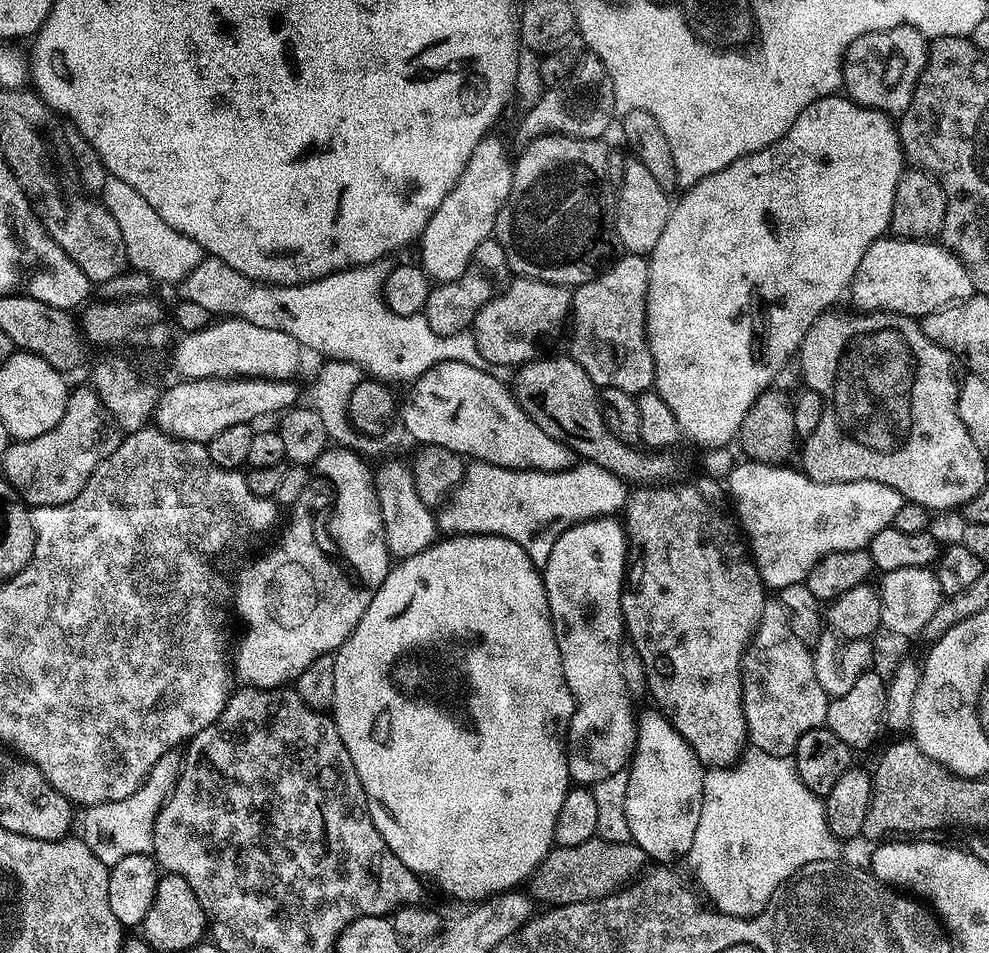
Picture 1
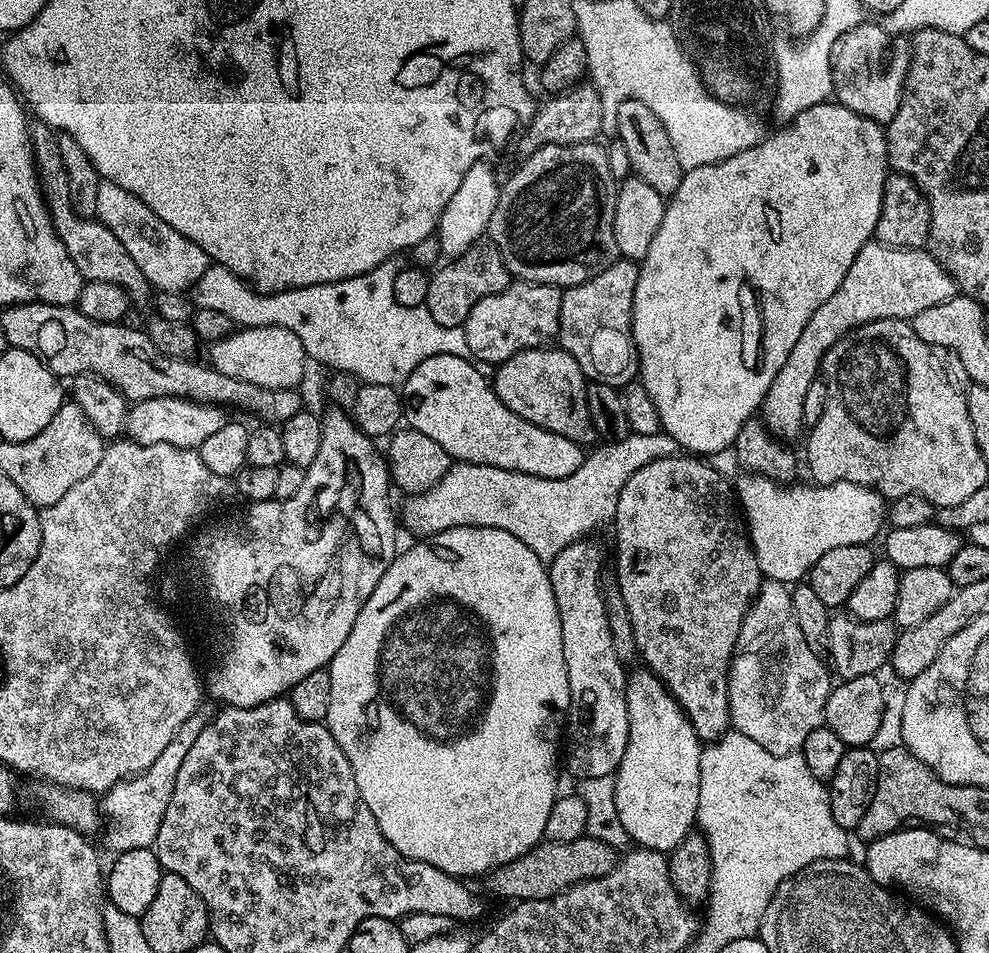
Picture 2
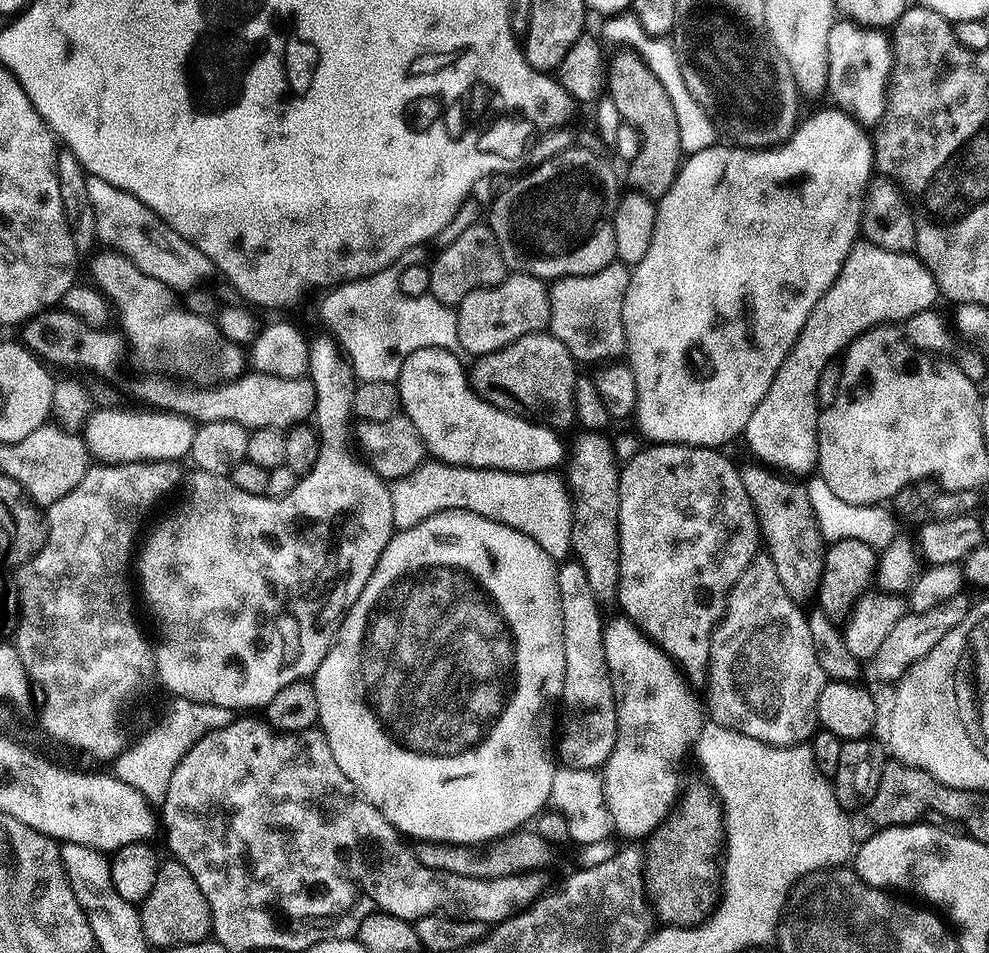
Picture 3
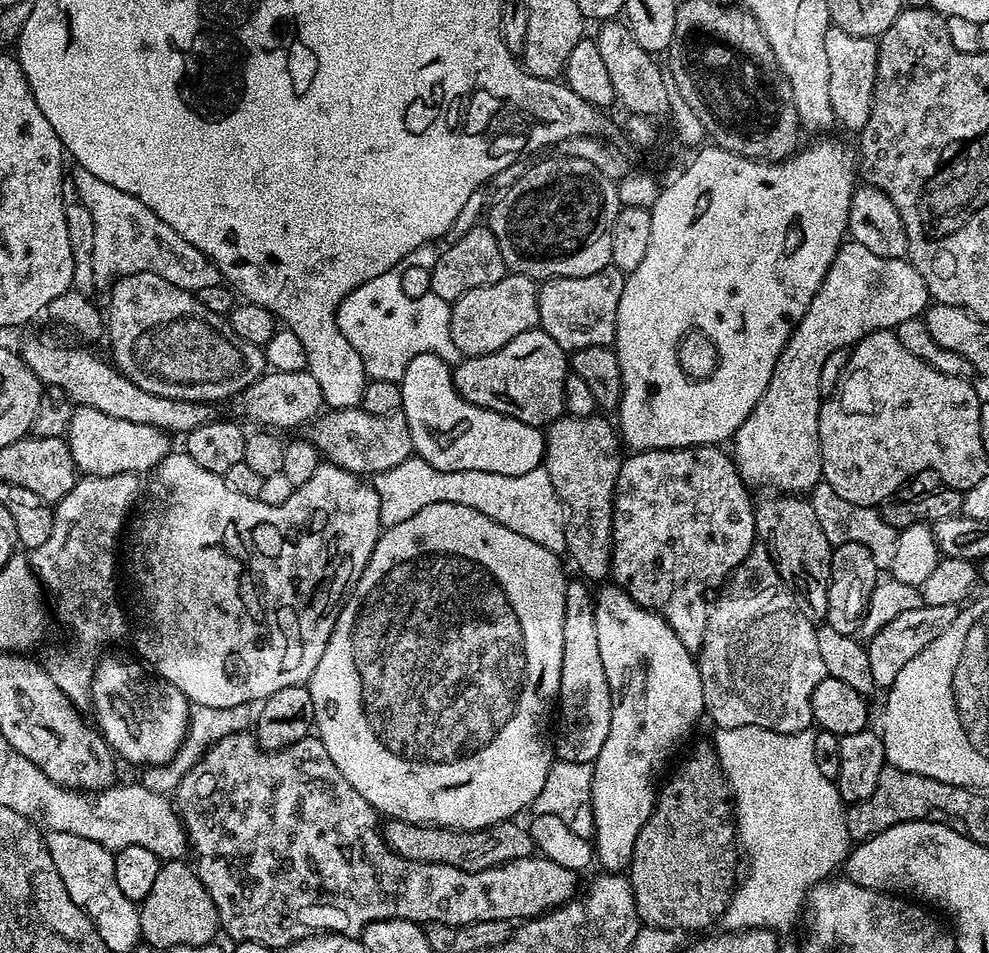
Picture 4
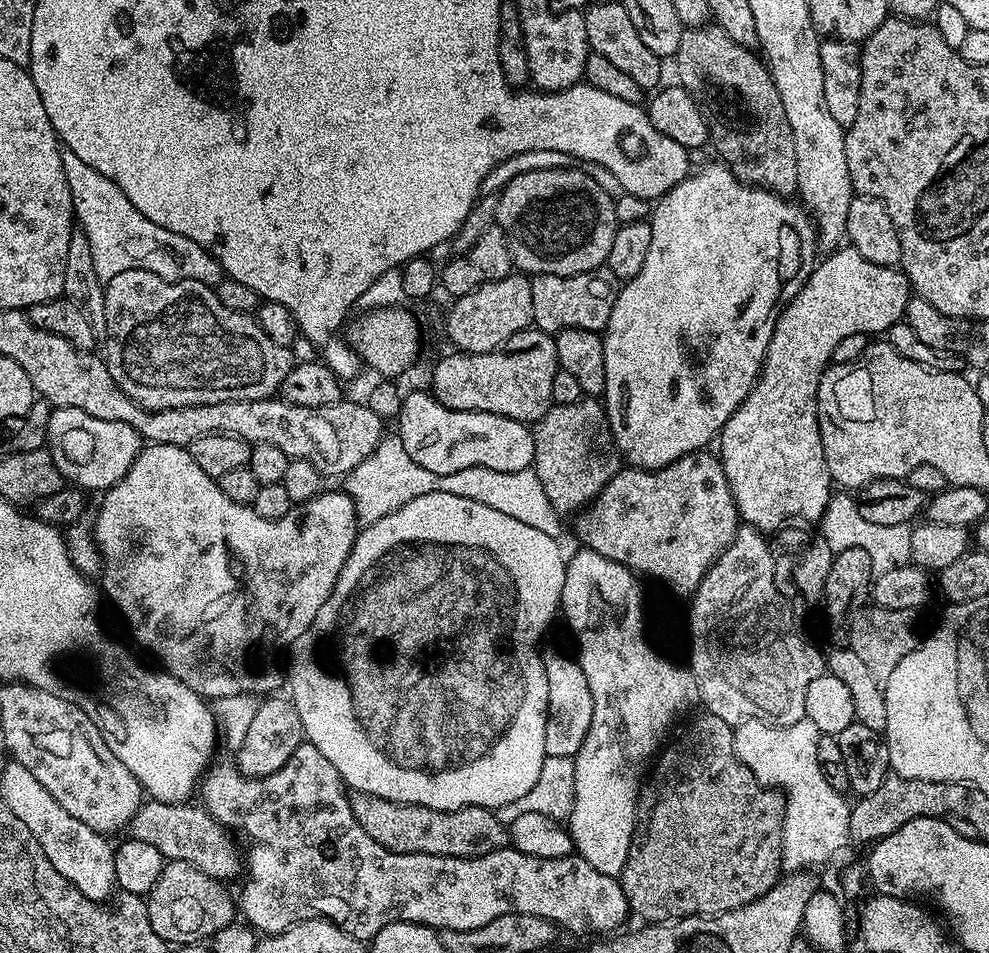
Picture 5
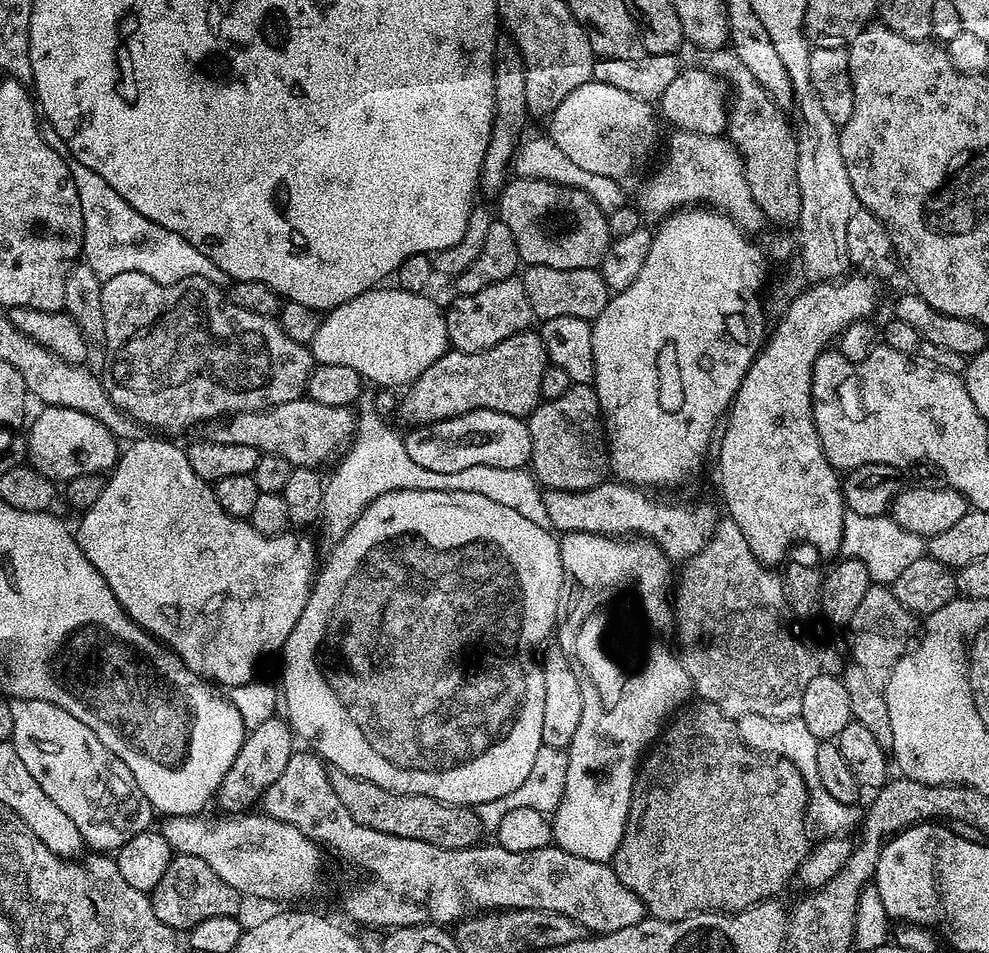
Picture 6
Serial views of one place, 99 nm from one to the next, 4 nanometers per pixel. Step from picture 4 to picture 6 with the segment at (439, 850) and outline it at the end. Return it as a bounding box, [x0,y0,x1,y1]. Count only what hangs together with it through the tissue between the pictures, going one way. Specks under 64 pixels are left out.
[328,767,486,848]

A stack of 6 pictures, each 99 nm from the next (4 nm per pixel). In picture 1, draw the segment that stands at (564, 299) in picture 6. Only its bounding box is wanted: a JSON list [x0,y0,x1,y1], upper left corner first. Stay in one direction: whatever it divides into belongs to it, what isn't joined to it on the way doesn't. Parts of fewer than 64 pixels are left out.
[570,254,656,397]

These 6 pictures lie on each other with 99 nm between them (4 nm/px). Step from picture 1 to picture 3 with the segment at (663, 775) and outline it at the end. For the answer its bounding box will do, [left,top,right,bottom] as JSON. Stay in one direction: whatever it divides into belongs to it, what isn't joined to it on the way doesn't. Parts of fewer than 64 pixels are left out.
[602,618,702,838]

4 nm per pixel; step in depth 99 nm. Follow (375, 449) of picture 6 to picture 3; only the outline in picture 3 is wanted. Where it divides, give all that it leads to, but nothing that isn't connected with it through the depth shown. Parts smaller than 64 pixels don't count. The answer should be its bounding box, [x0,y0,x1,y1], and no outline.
[390,462,574,562]

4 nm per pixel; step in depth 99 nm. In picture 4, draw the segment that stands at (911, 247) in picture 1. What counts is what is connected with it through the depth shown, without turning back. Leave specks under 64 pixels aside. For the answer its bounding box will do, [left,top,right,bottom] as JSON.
[730,239,929,494]

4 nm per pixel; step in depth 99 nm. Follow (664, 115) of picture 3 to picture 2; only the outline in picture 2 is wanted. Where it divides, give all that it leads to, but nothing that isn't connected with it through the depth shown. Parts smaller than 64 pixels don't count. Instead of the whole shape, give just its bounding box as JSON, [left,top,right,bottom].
[614,100,685,197]

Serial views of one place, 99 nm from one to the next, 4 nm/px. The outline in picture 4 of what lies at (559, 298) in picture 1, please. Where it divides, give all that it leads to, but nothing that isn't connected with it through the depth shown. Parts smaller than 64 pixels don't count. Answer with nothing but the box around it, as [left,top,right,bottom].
[450,274,540,357]

